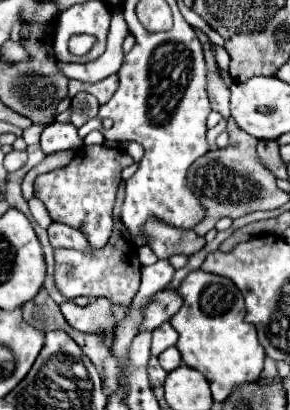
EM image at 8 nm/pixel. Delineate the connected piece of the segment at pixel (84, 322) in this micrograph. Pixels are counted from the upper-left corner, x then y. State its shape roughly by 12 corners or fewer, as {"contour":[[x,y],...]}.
{"contour":[[95,298],[81,308],[61,304],[65,320],[79,332],[111,328],[111,302]]}

